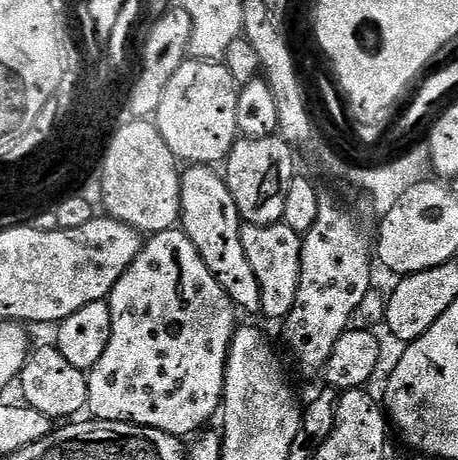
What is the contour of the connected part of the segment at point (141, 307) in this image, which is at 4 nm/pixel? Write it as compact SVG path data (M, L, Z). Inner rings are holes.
M174 228L152 235L125 269L107 301L111 312L111 336L103 356L99 356L99 364L87 374L88 413L93 413L101 424L126 422L129 428L171 434L182 440L188 439L188 434L196 435L205 428L200 426L207 425L213 413L216 410L218 413L223 406L225 358L233 342L235 307L207 264L203 264L184 229Z

